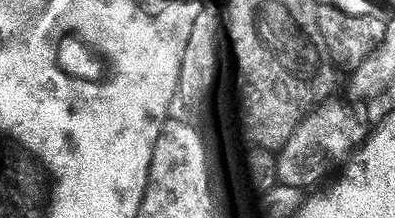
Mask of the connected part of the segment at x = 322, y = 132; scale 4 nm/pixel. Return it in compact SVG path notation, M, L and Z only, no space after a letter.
M330 97L311 108L300 119L293 131L289 133L283 146L278 148L275 157L275 174L278 182L284 187L298 189L315 179L315 170L326 159L346 156L357 144L369 134L367 107L362 102L346 103L338 97Z

